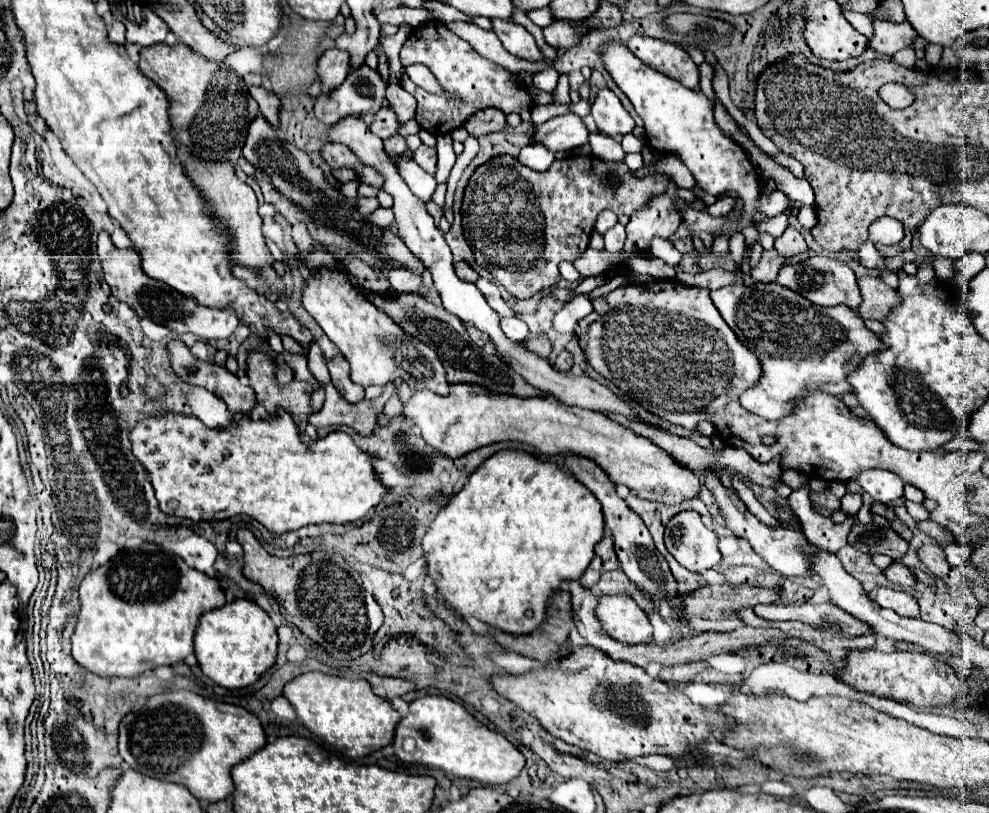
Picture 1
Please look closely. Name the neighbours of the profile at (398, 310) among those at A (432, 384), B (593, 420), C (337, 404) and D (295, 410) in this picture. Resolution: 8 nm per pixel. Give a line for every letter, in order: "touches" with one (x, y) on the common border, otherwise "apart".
A: touches (403, 330)
B: touches (498, 391)
C: apart
D: apart

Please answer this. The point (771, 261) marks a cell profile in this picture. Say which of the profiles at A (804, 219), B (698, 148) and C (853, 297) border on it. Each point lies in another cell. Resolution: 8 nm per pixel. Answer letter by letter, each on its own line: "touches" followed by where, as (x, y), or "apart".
A: apart
B: apart
C: touches (781, 267)

